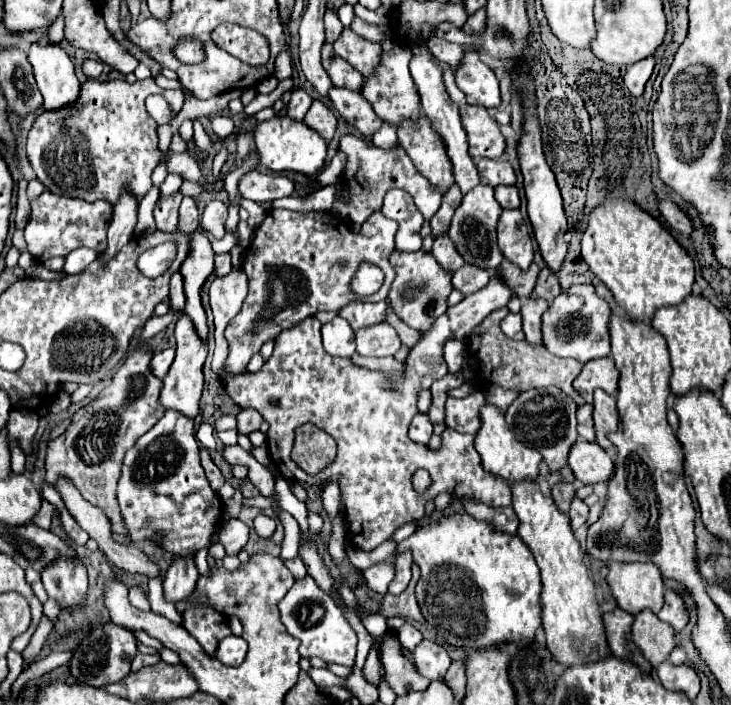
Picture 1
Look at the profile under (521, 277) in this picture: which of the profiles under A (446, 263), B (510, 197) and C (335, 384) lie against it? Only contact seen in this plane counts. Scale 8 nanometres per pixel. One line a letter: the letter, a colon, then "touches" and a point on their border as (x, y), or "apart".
A: apart
B: apart
C: touches (506, 284)

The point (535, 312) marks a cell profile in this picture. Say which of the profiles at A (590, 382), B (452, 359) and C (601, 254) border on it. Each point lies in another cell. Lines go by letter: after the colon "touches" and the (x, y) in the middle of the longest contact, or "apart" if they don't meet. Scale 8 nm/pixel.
A: apart
B: apart
C: apart

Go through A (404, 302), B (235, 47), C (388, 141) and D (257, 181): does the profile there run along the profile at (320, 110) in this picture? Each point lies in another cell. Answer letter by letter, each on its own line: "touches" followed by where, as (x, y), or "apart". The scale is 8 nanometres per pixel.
A: apart
B: apart
C: apart
D: apart

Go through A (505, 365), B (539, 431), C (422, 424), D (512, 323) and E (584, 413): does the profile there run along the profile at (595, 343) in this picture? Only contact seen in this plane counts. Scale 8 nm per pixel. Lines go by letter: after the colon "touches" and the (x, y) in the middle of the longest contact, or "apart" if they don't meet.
A: touches (560, 356)
B: apart
C: apart
D: apart
E: apart

